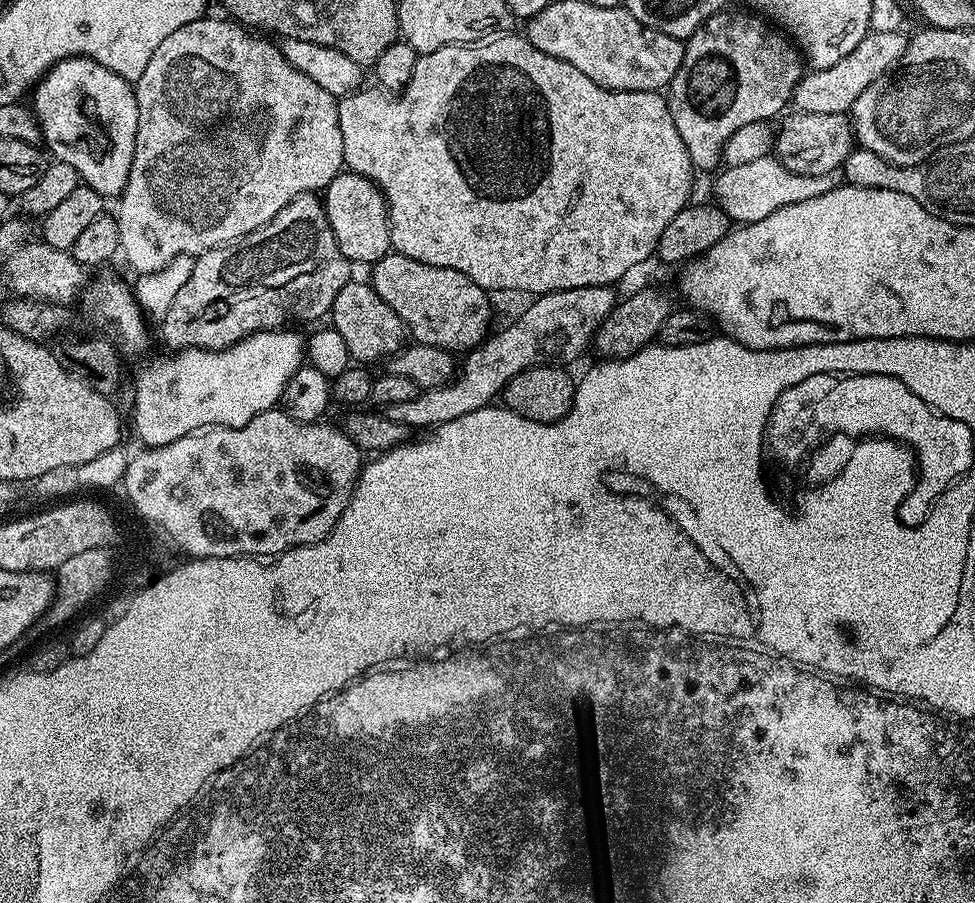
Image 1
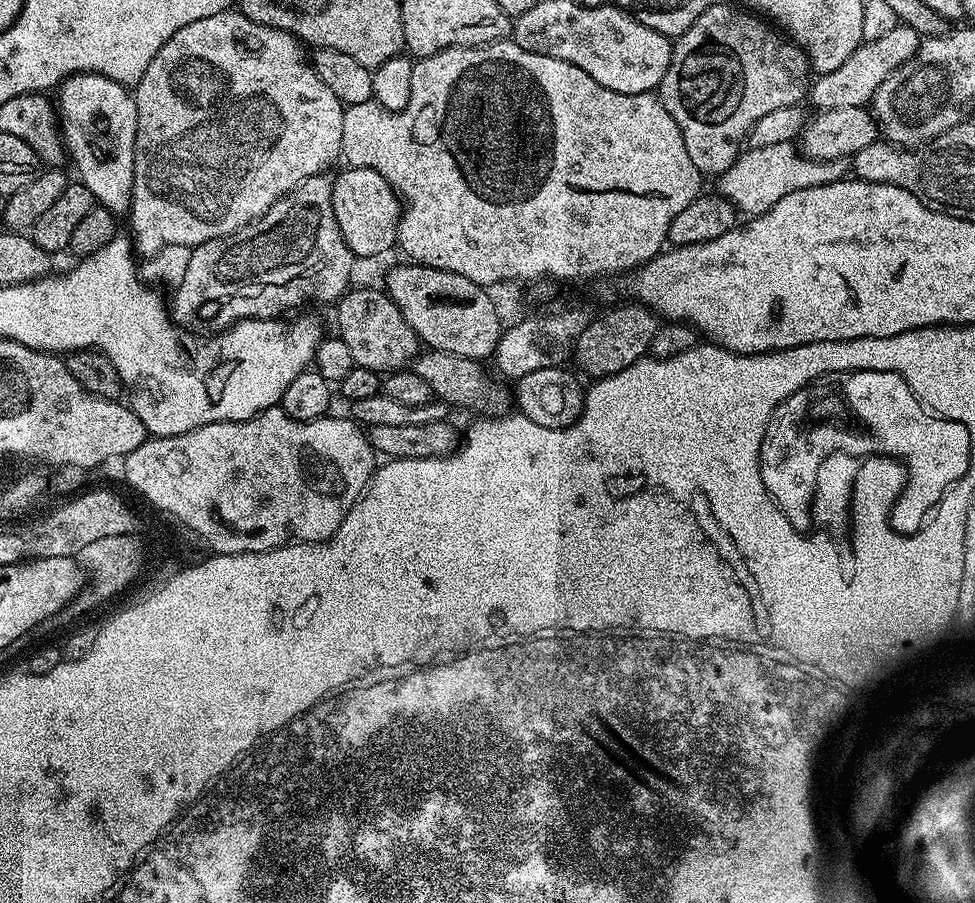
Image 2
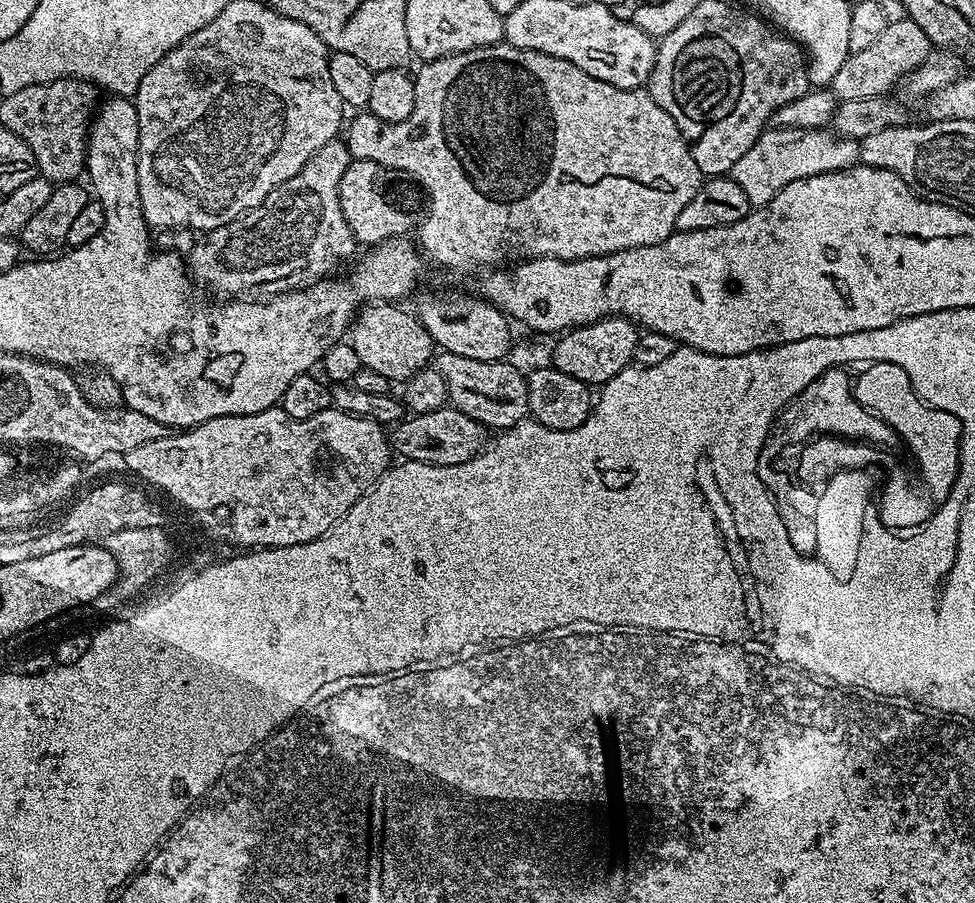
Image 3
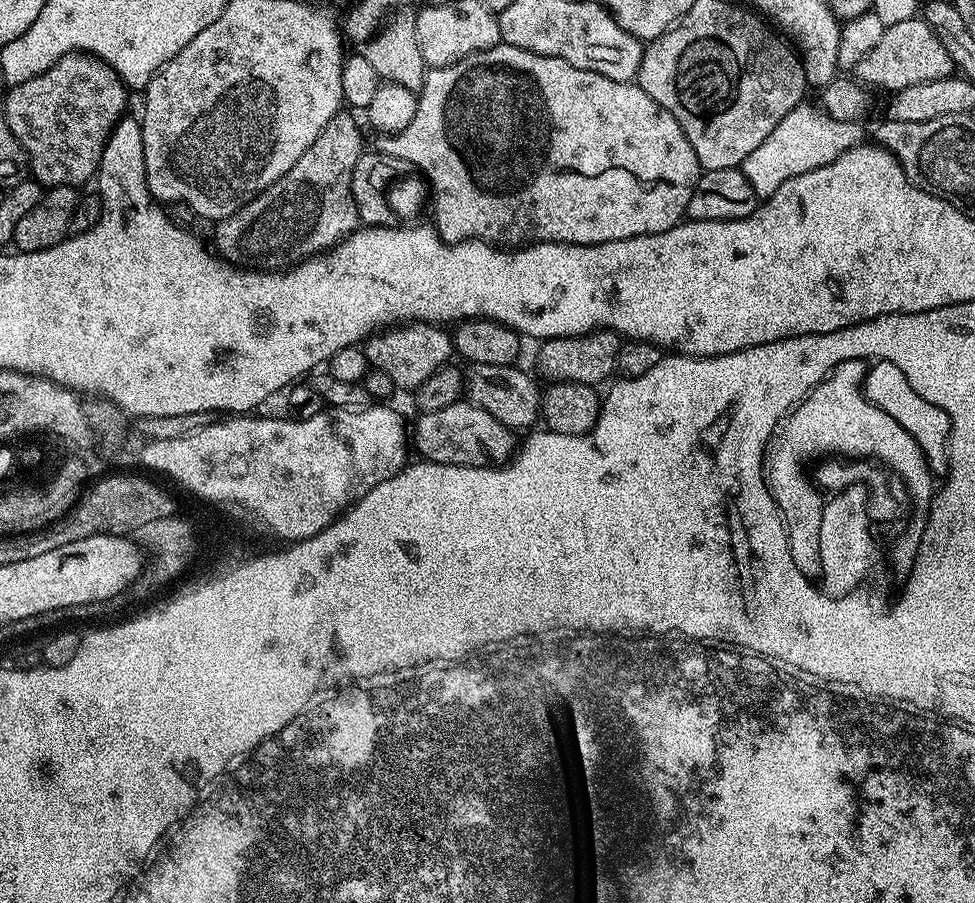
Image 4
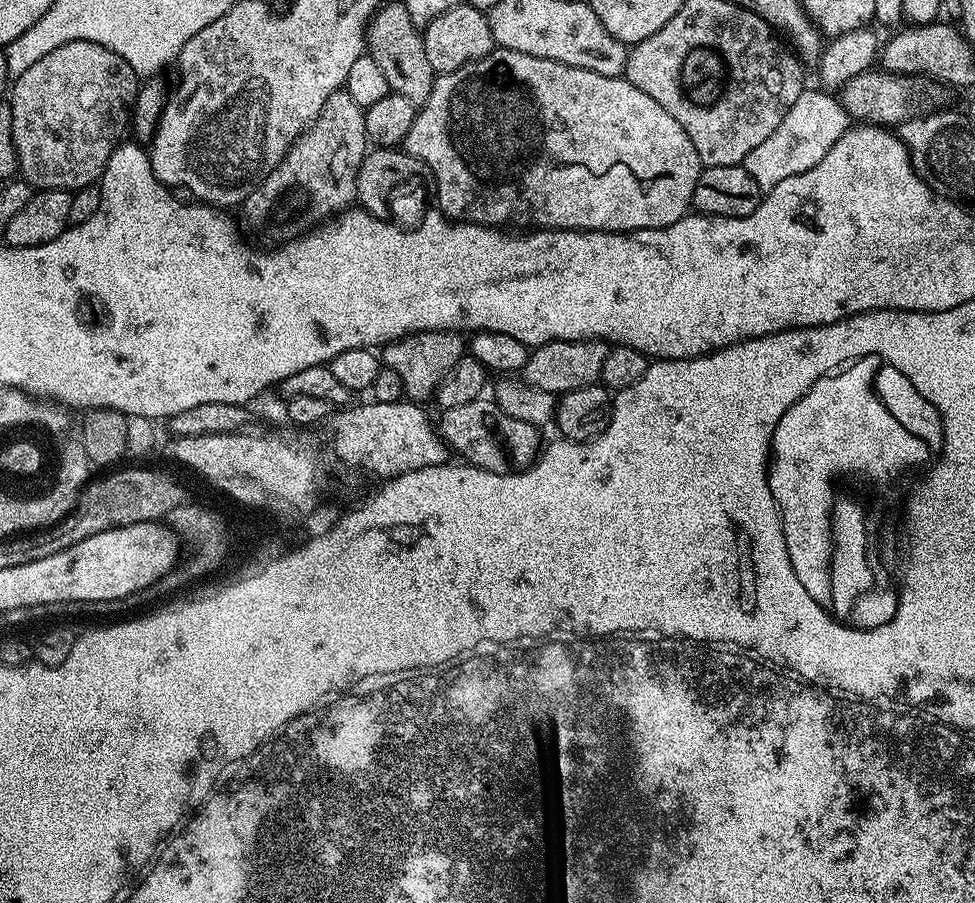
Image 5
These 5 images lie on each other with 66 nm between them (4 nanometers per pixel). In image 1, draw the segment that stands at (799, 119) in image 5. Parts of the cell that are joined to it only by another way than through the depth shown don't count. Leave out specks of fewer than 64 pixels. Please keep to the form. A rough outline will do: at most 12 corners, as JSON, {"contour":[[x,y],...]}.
{"contour":[[772,154],[715,173],[729,221],[762,222],[818,198],[839,171],[794,174]]}

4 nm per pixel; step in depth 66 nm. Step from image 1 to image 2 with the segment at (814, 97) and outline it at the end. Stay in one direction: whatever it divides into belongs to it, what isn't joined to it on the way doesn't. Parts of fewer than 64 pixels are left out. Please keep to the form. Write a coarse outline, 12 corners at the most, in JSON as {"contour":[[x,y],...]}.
{"contour":[[898,26],[864,40],[806,93],[813,109],[865,107],[920,48]]}

